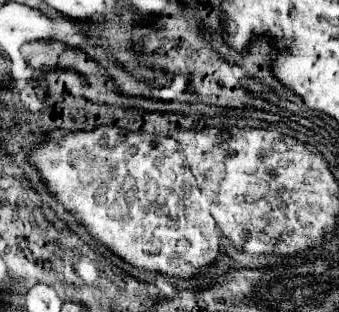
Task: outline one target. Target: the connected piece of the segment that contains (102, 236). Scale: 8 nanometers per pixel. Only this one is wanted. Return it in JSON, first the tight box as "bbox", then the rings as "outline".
{"bbox":[29,126,219,278],"outline":[[[101,126],[97,130],[91,130],[91,132],[63,132],[63,130],[53,130],[53,134],[45,136],[45,142],[35,146],[33,152],[29,154],[29,160],[31,160],[31,166],[35,166],[41,176],[43,176],[43,182],[47,184],[47,188],[53,192],[53,196],[79,220],[87,226],[87,230],[93,234],[93,238],[97,238],[101,244],[105,244],[111,252],[115,252],[117,256],[121,256],[123,260],[135,264],[137,268],[143,268],[147,272],[159,272],[159,274],[167,274],[167,276],[173,276],[173,278],[191,278],[193,274],[197,274],[199,270],[205,270],[207,264],[215,262],[215,256],[219,252],[219,234],[217,234],[217,226],[215,226],[215,220],[213,216],[209,214],[209,204],[207,200],[201,196],[201,188],[199,184],[195,182],[195,176],[189,172],[187,164],[185,164],[185,156],[181,152],[181,144],[173,138],[157,138],[153,134],[147,134],[147,132],[127,132],[127,130],[121,130],[117,126]]]}

